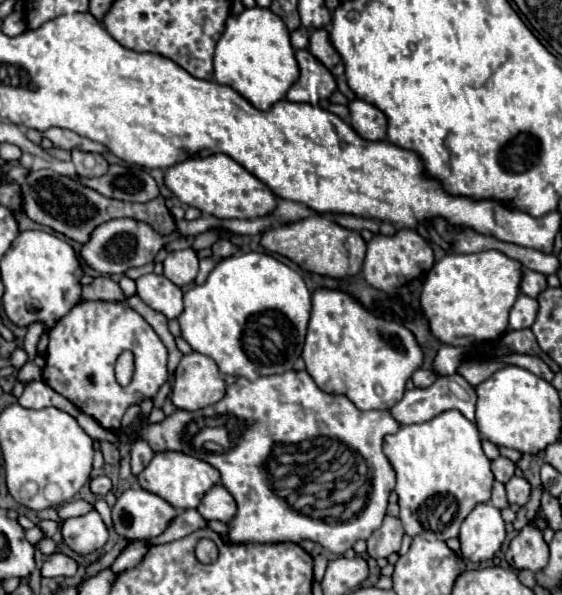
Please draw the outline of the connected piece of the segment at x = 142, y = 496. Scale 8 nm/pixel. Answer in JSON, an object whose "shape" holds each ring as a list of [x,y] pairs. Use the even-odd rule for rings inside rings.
{"shape":[[[145,489],[123,491],[113,509],[113,527],[125,539],[151,539],[161,535],[177,511],[165,499]]]}

